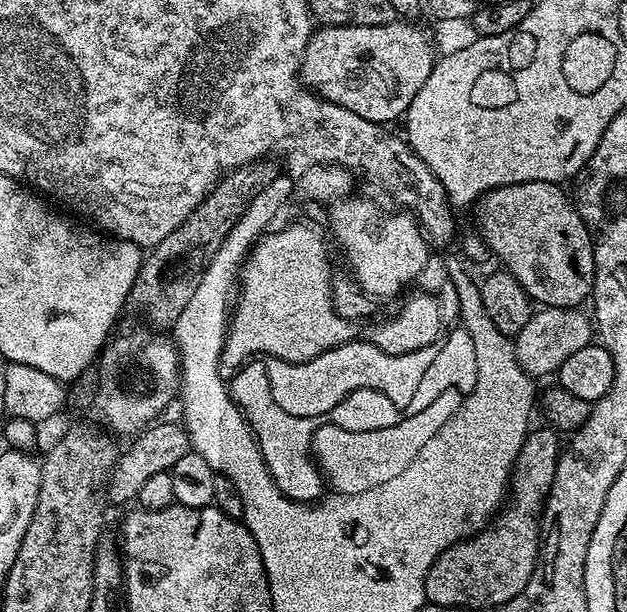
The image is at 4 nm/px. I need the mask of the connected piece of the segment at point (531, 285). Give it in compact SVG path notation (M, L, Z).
M547 181L503 185L482 195L475 204L476 211L476 230L480 238L484 239L486 248L492 254L493 251L497 254L497 259L501 262L498 264L512 273L534 304L541 307L580 308L583 304L581 302L590 298L595 273L593 236L585 228L585 223L564 186Z

